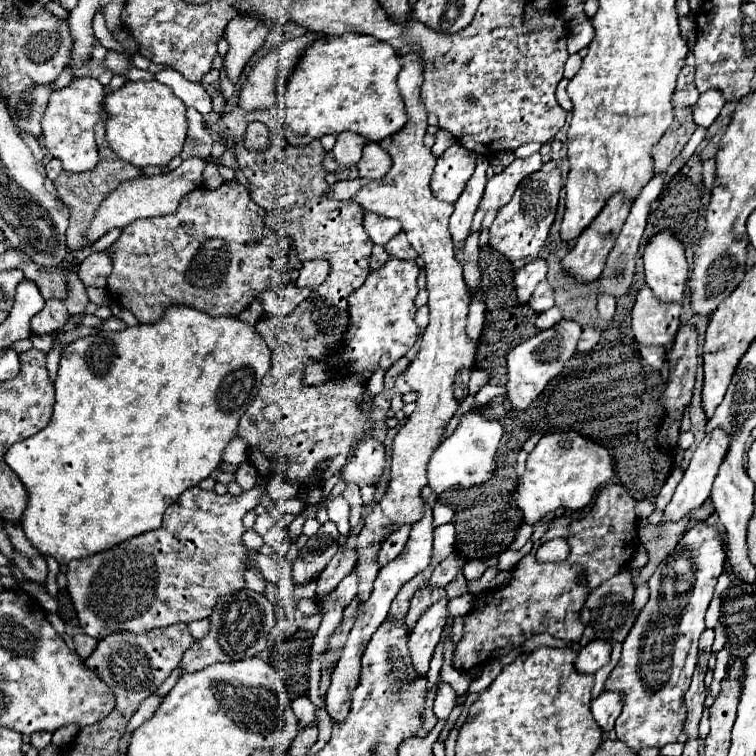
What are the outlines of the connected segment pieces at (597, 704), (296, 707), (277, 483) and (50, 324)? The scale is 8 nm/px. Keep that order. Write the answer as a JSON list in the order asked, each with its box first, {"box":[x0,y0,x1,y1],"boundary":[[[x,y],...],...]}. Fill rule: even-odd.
[{"box":[591,691,621,735],"boundary":[[[603,691],[597,699],[591,701],[591,713],[595,721],[601,725],[601,731],[607,735],[621,713],[621,697],[617,693]]]},{"box":[291,697,315,727],"boundary":[[[297,697],[297,701],[291,703],[295,717],[299,719],[299,727],[307,727],[313,725],[315,721],[315,707],[311,701],[307,701],[307,697]]]},{"box":[269,477,297,501],"boundary":[[[273,477],[271,483],[269,483],[269,497],[273,501],[283,501],[283,499],[289,499],[289,497],[295,497],[297,495],[297,487],[289,487],[289,483],[281,477]]]},{"box":[31,299,69,335],"boundary":[[[47,299],[45,307],[33,317],[31,331],[37,335],[43,335],[43,333],[53,335],[67,323],[67,319],[69,319],[69,313],[67,313],[67,307],[63,305],[63,301]]]}]

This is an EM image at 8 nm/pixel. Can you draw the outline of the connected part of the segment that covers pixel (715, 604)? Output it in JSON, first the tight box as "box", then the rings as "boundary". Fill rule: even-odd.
{"box":[705,595,721,629],"boundary":[[[715,595],[705,615],[706,628],[714,629],[721,618],[721,597]]]}

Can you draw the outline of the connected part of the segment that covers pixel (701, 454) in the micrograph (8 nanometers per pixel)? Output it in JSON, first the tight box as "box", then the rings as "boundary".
{"box":[659,429,729,529],"boundary":[[[715,429],[713,433],[709,433],[709,435],[699,443],[699,447],[695,449],[695,453],[693,453],[693,457],[691,457],[691,461],[689,461],[689,467],[687,467],[683,479],[679,481],[679,485],[677,485],[677,489],[675,489],[675,493],[673,493],[673,497],[671,497],[671,501],[669,501],[669,505],[667,505],[665,511],[663,511],[663,519],[661,519],[661,523],[659,523],[659,529],[661,529],[663,525],[667,525],[667,523],[679,521],[683,515],[687,515],[687,513],[691,513],[693,509],[701,507],[701,505],[709,499],[713,479],[715,479],[715,475],[717,475],[717,469],[719,469],[719,465],[721,465],[721,459],[723,459],[725,453],[727,453],[727,447],[729,447],[729,439],[727,439],[727,433],[725,433],[723,429]]]}

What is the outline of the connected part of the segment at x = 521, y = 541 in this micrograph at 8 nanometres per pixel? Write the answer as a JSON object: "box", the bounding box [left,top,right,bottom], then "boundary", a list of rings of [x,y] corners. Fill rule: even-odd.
{"box":[511,523,533,549],"boundary":[[[523,523],[523,525],[517,529],[517,537],[515,537],[515,541],[511,543],[511,549],[521,549],[521,547],[531,539],[531,533],[533,533],[533,525]]]}

